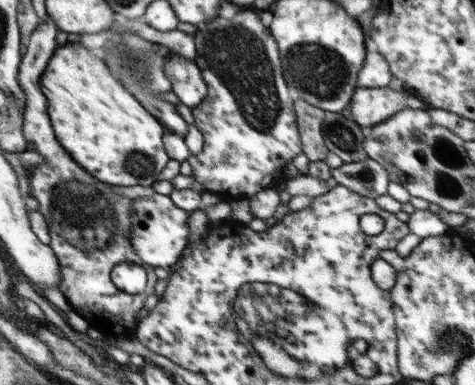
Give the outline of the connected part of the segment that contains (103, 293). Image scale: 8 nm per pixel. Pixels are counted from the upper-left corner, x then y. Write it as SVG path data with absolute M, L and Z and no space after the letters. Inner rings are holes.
M49 16L46 20L40 23L36 30L31 34L30 40L27 42L26 54L22 56L20 67L18 67L18 84L22 87L26 95L26 108L23 111L23 133L28 142L34 142L34 149L46 159L46 163L38 165L32 172L29 178L31 187L31 196L38 200L40 207L40 214L44 216L46 226L51 236L50 245L55 252L56 258L61 264L61 284L58 288L62 294L67 298L72 310L78 312L84 320L89 322L90 327L100 330L104 336L120 337L131 336L134 334L134 328L137 325L137 312L144 307L146 298L154 295L154 286L158 282L158 277L155 273L155 266L143 265L140 257L134 252L104 252L110 250L114 246L126 246L128 238L131 240L132 226L130 226L130 218L128 218L128 206L130 206L132 199L118 193L114 194L112 189L108 188L108 184L98 182L96 178L92 178L86 170L82 170L74 160L71 154L66 152L50 126L50 118L47 111L47 98L42 94L40 88L40 76L46 70L48 61L52 58L52 54L57 49L56 34L59 28ZM121 262L132 262L134 264L143 265L147 270L147 288L140 294L128 294L120 290L111 279L111 272L116 264Z

